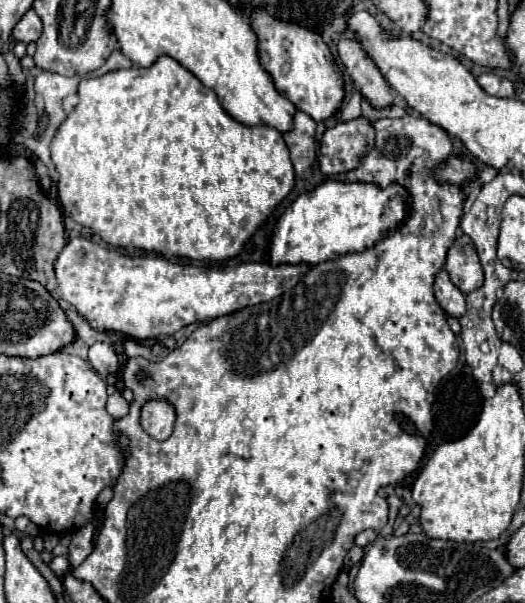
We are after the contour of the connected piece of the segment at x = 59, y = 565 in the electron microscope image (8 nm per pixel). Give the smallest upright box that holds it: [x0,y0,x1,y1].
[50,554,70,576]

